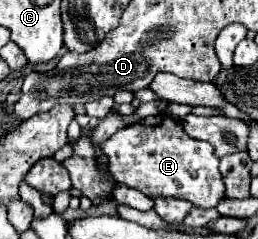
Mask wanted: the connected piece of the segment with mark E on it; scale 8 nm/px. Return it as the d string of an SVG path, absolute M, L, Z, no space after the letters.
M165 113L139 119L137 123L117 131L103 143L101 151L109 159L109 171L115 181L137 189L147 197L177 197L201 209L213 209L219 205L219 199L223 199L225 187L213 147L191 139L179 121Z

